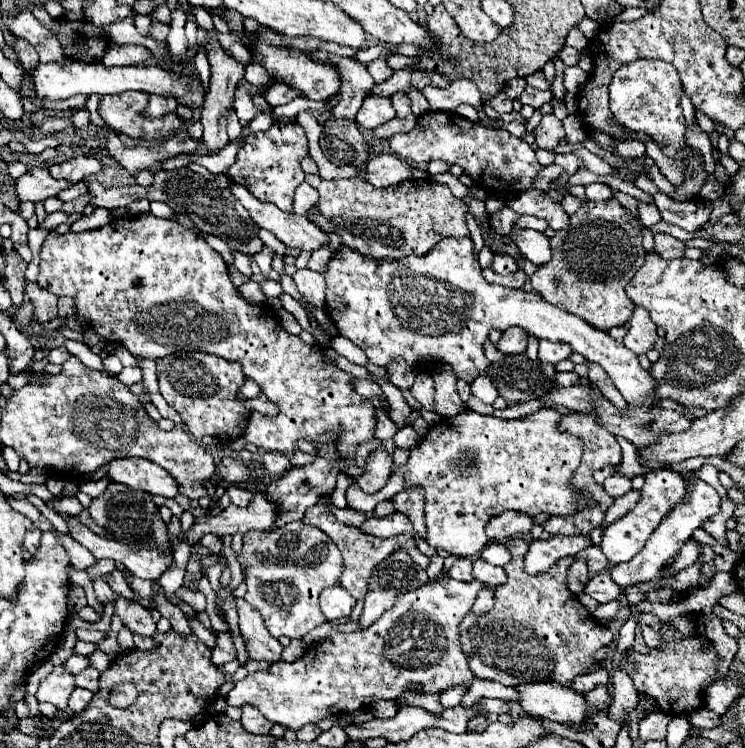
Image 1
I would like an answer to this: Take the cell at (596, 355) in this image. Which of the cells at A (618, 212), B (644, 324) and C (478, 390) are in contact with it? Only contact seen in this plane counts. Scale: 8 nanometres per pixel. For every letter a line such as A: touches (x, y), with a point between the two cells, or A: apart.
A: touches (571, 313)
B: touches (629, 348)
C: touches (477, 377)

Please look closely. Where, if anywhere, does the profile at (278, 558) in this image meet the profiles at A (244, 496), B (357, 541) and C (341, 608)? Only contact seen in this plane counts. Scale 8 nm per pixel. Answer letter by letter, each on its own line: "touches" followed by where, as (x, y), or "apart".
A: apart
B: touches (331, 541)
C: touches (319, 602)

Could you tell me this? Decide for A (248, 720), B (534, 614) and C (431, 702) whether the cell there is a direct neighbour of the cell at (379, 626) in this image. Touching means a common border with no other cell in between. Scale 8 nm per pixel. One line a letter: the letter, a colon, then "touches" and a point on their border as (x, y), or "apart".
A: touches (259, 711)
B: touches (461, 646)
C: touches (429, 693)

